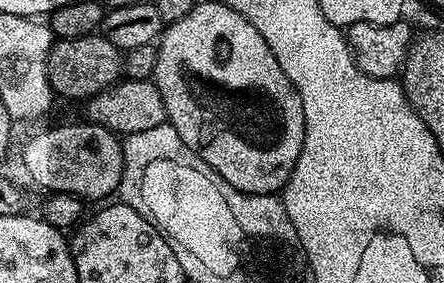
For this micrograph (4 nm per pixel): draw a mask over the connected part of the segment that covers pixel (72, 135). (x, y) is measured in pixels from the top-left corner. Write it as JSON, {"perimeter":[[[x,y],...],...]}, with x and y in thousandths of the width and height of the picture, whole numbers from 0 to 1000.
{"perimeter":[[[180,431],[182,438],[137,438],[131,452],[110,452],[88,466],[56,509],[56,594],[65,622],[104,682],[155,678],[162,693],[182,696],[185,710],[227,707],[266,675],[273,657],[273,618],[282,562],[273,541],[275,498],[243,452],[221,438]]]}

